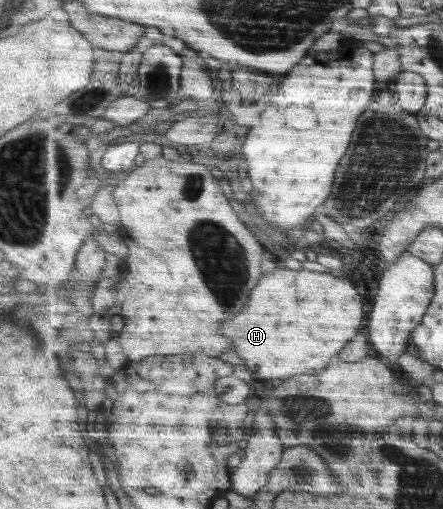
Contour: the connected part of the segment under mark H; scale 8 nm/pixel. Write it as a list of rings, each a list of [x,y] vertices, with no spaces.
[[[278,267],[274,273],[264,275],[264,281],[256,287],[252,301],[248,301],[248,309],[240,313],[238,319],[226,323],[224,335],[236,341],[236,351],[252,373],[256,373],[257,383],[286,379],[300,373],[322,371],[330,365],[330,361],[352,341],[364,321],[364,298],[356,285],[348,279],[340,279],[333,273],[314,272],[310,270],[292,270]]]

